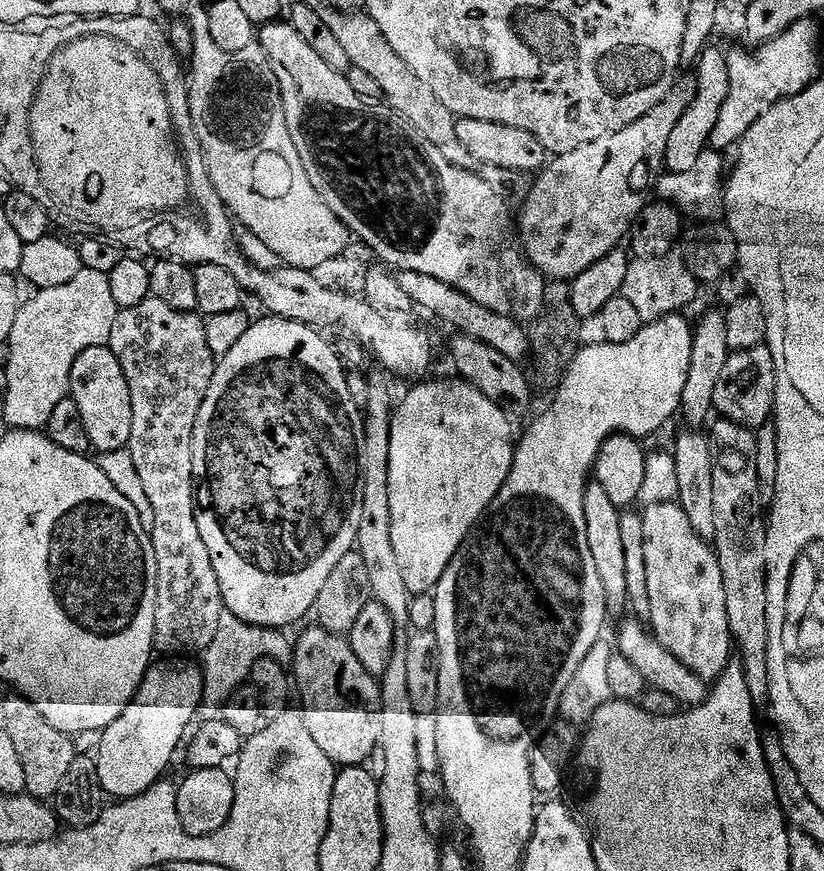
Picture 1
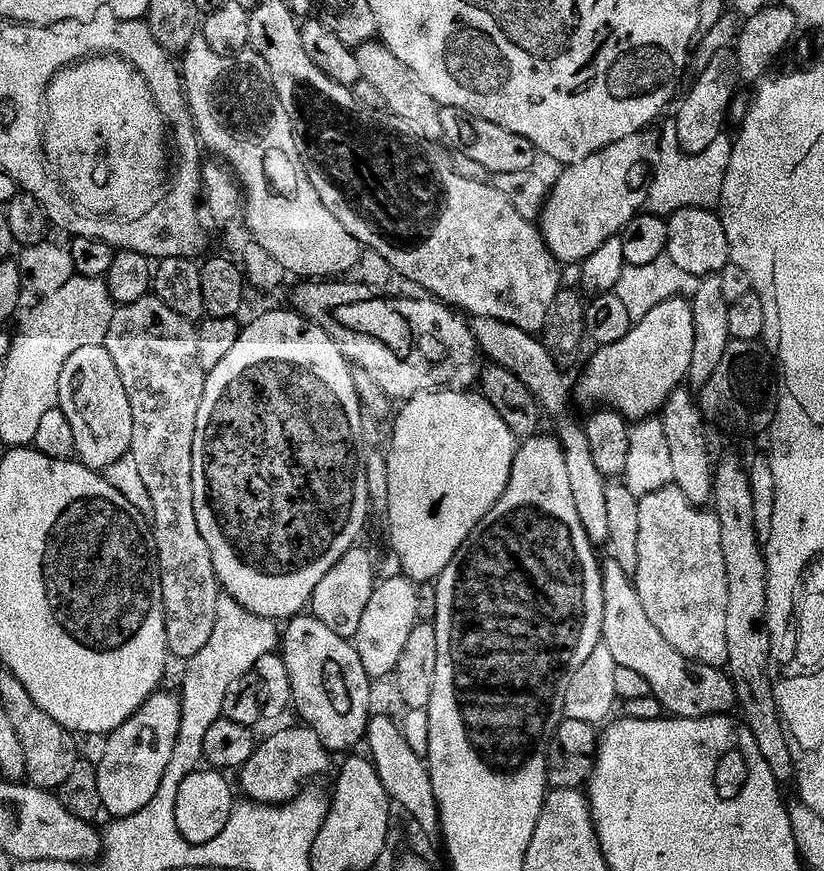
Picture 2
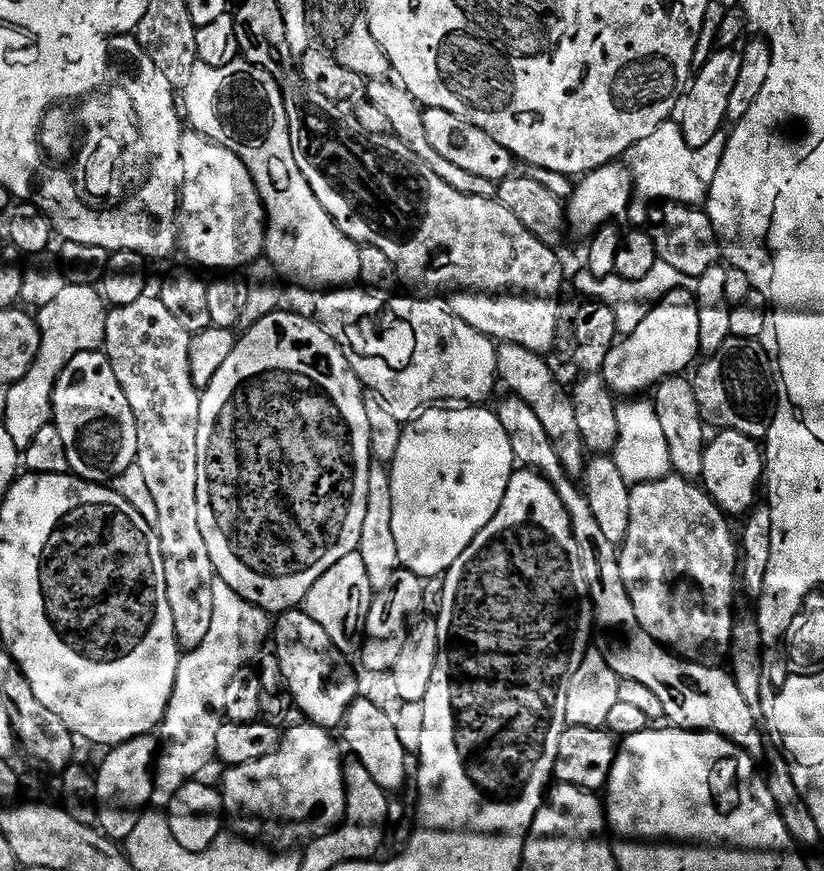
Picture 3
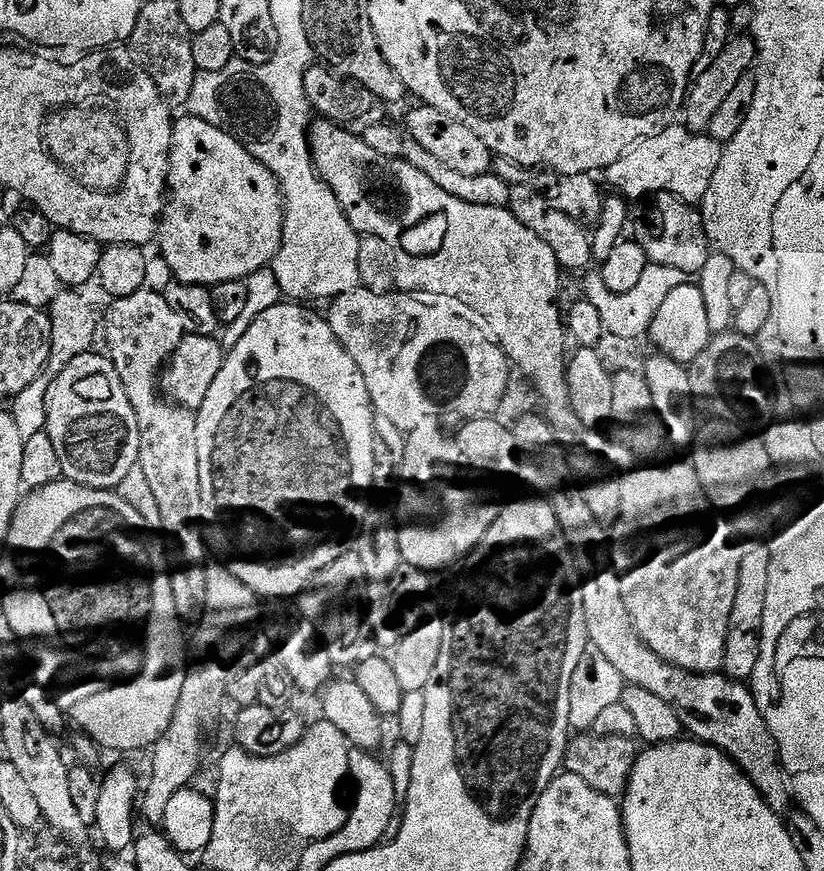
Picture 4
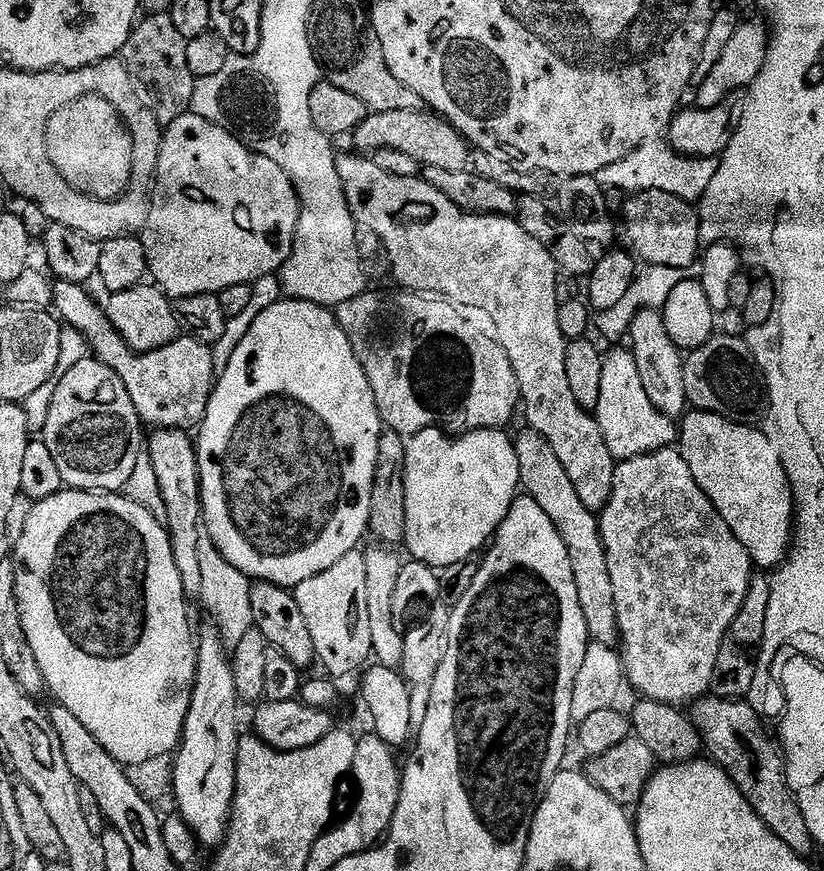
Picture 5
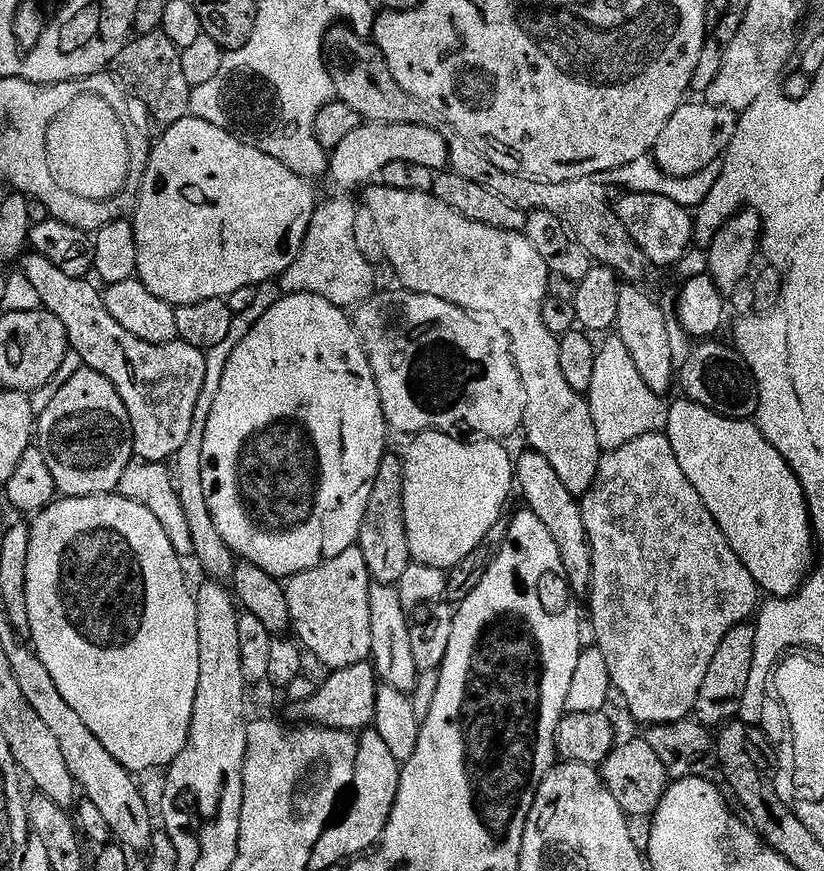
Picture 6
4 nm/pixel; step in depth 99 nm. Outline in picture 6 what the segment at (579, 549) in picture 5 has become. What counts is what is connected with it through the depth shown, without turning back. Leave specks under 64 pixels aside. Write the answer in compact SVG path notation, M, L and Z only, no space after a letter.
M531 450L525 451L521 460L514 464L514 480L518 485L518 492L524 495L527 511L538 514L554 542L558 542L558 552L562 554L562 564L566 566L568 581L573 593L583 598L589 595L592 587L592 546L588 541L586 522L580 509L581 501L572 495L566 486L562 486L562 478L558 478L554 466L546 457Z

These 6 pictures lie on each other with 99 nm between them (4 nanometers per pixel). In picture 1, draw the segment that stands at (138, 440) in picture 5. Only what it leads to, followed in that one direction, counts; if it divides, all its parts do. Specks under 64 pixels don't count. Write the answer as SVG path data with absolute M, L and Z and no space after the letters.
M94 346L90 350L82 350L78 354L78 362L74 362L70 399L78 406L82 414L82 426L86 426L86 438L90 438L93 449L97 453L125 451L130 442L130 426L132 411L130 410L130 385L126 382L126 374L122 374L122 362L107 346Z

